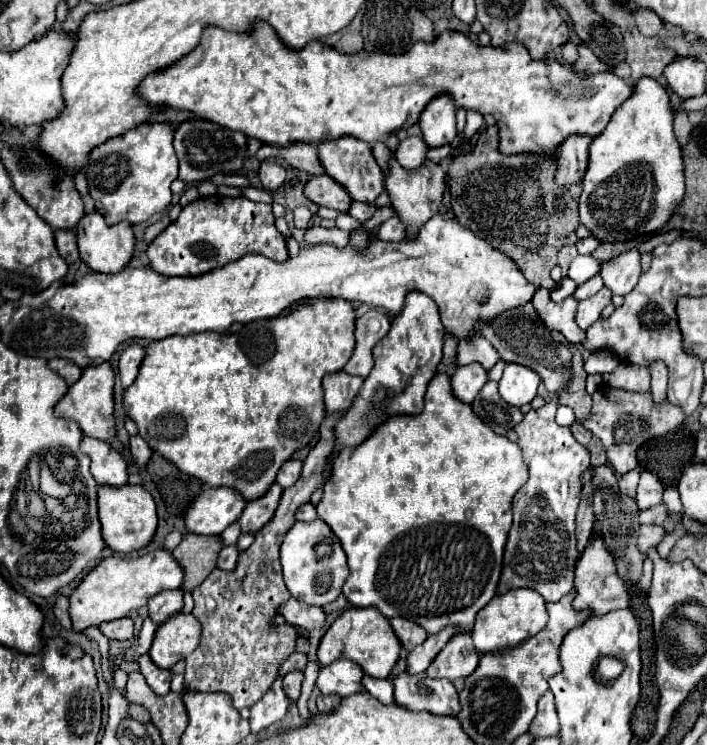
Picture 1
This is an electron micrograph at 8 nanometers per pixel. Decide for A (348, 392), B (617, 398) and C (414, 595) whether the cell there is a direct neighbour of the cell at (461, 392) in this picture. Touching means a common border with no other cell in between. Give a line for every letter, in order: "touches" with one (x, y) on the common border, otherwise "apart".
A: apart
B: apart
C: touches (453, 394)

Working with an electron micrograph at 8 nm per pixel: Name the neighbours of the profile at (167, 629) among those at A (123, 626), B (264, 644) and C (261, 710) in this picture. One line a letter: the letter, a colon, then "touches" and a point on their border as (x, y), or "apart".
A: apart
B: touches (200, 634)
C: apart

